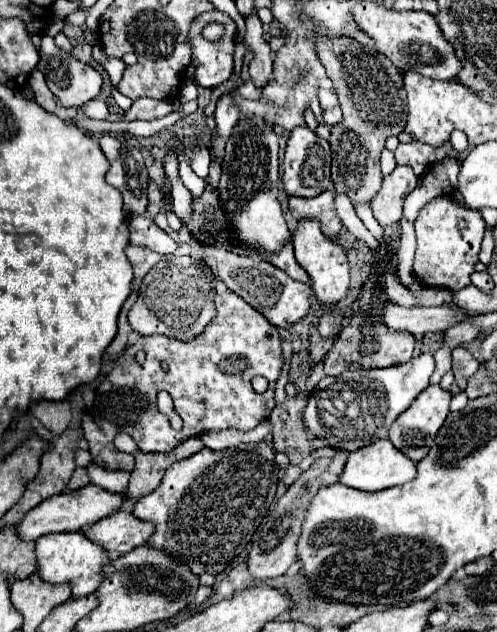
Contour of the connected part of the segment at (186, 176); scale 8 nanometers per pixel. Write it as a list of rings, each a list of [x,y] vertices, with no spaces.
[[[174,139],[172,147],[176,149],[178,153],[178,161],[180,161],[180,179],[182,183],[186,185],[186,189],[190,189],[190,193],[194,197],[200,197],[204,193],[204,187],[206,187],[206,181],[200,179],[192,169],[190,169],[190,159],[186,157],[186,153],[182,151],[182,147],[178,147],[178,139]]]

